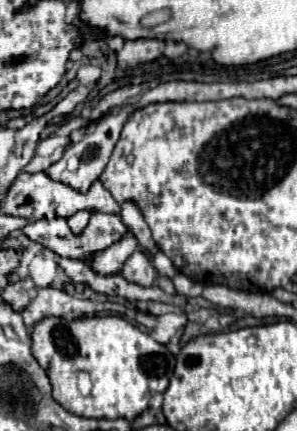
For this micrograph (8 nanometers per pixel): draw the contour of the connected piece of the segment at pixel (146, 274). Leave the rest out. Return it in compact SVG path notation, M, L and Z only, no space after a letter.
M135 252L125 268L121 270L121 276L127 280L127 282L133 282L133 284L139 284L139 286L153 286L155 284L155 270L153 270L153 264L149 262L149 258L143 254L143 252Z

